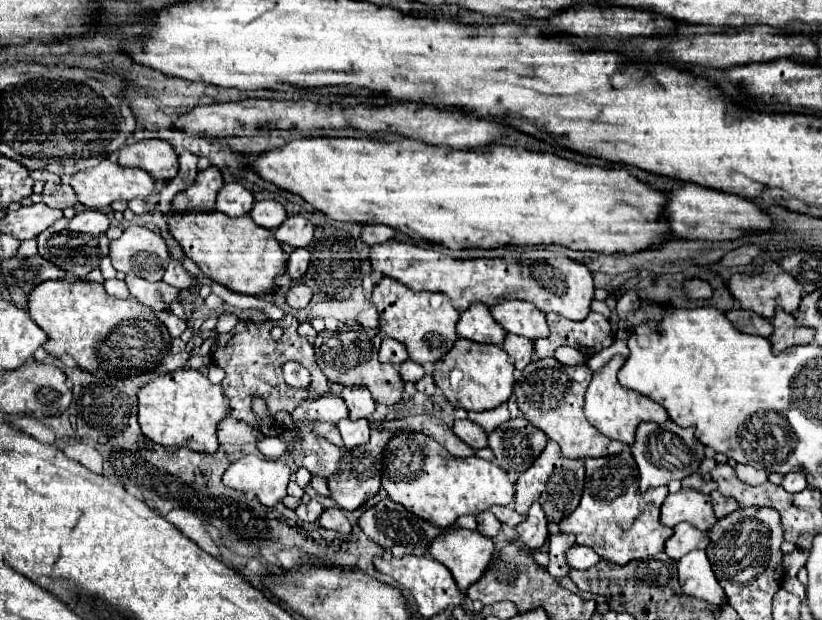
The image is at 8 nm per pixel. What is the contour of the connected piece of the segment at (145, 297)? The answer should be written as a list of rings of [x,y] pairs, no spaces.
[[[129,274],[125,278],[127,286],[129,286],[129,292],[135,300],[139,300],[141,304],[153,308],[155,312],[161,312],[161,310],[169,310],[171,302],[181,302],[179,300],[179,288],[175,286],[169,286],[167,282],[147,282],[143,278],[137,278],[133,274]]]

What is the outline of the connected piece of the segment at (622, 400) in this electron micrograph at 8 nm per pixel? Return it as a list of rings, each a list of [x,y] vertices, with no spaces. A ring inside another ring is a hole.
[[[613,356],[603,368],[599,368],[593,374],[593,380],[591,380],[591,384],[587,388],[587,394],[585,394],[585,416],[601,434],[629,446],[631,440],[635,440],[635,428],[641,422],[659,422],[659,424],[663,424],[663,422],[669,420],[669,416],[661,408],[661,404],[657,404],[655,400],[651,400],[647,396],[641,396],[639,392],[627,390],[617,382],[617,372],[623,364],[625,364],[623,356]]]

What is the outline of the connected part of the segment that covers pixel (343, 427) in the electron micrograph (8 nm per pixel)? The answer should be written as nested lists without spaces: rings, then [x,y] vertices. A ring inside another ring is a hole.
[[[341,420],[339,424],[339,432],[343,436],[343,442],[345,442],[345,448],[355,448],[355,446],[361,446],[361,444],[367,444],[369,440],[369,420]]]

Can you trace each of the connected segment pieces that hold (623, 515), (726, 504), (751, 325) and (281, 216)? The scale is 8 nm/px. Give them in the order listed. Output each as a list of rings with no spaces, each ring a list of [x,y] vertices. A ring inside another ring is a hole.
[[[629,450],[607,458],[587,458],[587,484],[579,506],[567,516],[559,530],[575,534],[579,546],[593,548],[601,558],[619,566],[629,560],[639,560],[663,552],[665,542],[673,534],[673,528],[665,528],[659,522],[659,510],[667,496],[667,486],[659,486],[651,492],[639,492],[639,470]]]
[[[719,492],[711,494],[711,502],[713,502],[713,510],[715,510],[717,518],[725,518],[725,516],[729,516],[731,512],[735,512],[739,508],[739,504],[735,504],[735,500],[725,498]]]
[[[729,310],[725,312],[727,320],[743,334],[755,334],[755,336],[763,336],[769,338],[773,334],[773,326],[769,320],[761,318],[755,312],[747,312],[747,310]]]
[[[261,200],[251,208],[251,218],[255,220],[255,224],[263,226],[263,228],[279,228],[279,224],[283,224],[283,220],[287,218],[283,204],[275,202],[275,200]]]

